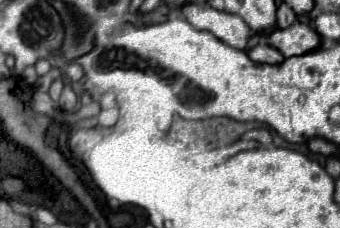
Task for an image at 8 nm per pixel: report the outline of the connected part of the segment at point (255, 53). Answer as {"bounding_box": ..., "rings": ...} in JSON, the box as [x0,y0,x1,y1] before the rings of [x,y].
{"bounding_box":[248,38,284,66],"rings":[[[260,38],[258,46],[252,48],[248,52],[248,56],[254,62],[264,62],[264,64],[270,64],[270,66],[276,66],[276,62],[284,62],[284,56],[274,46],[268,46],[268,42],[264,38]]]}

